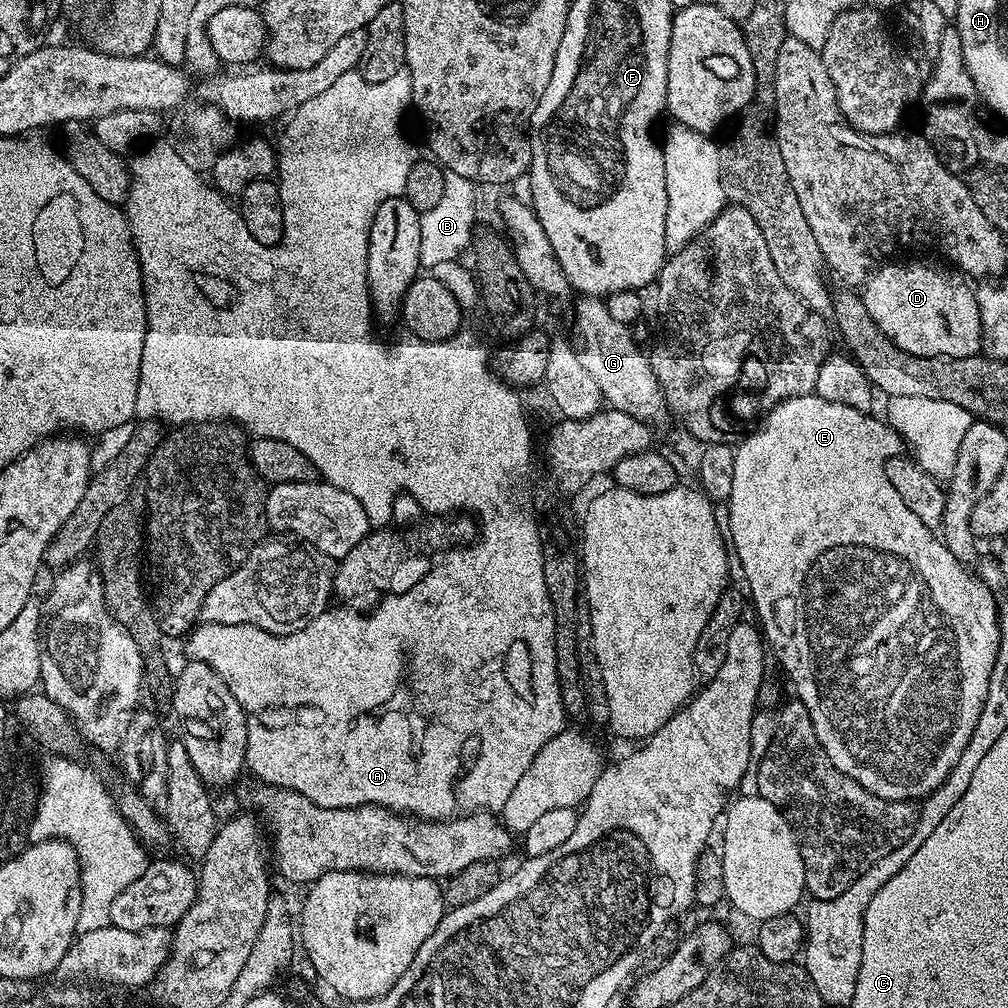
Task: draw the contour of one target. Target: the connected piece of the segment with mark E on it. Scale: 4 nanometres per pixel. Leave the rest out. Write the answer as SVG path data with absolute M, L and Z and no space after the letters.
M815 394L795 396L777 404L763 417L763 420L765 419L764 425L757 432L750 433L735 449L733 489L730 490L730 496L726 501L726 508L728 508L726 532L730 537L730 548L735 559L736 556L740 559L740 568L744 571L745 582L748 583L749 589L747 588L747 591L750 593L750 604L751 607L752 604L756 607L757 618L755 617L755 619L762 629L767 647L770 649L771 655L772 652L776 655L776 660L784 667L785 674L792 679L792 684L796 687L795 699L801 700L806 706L806 710L810 714L810 722L814 726L814 734L818 734L818 742L822 742L830 762L834 762L834 766L838 770L842 770L842 774L854 778L854 782L858 782L863 788L870 790L870 794L878 794L878 798L920 802L923 801L925 796L928 796L934 790L938 790L938 786L942 786L942 782L950 774L950 770L954 770L954 762L958 762L958 758L962 758L962 750L966 750L966 742L970 742L970 738L974 734L974 726L978 724L978 718L984 712L984 703L990 694L988 688L991 682L991 672L998 667L1000 613L998 611L998 600L992 597L993 589L983 582L978 575L971 571L968 573L964 569L967 567L962 561L954 558L954 554L950 554L950 550L944 545L943 539L933 529L928 528L922 522L918 522L918 518L911 512L910 506L906 506L906 502L902 502L898 490L894 490L894 486L890 486L890 478L886 478L886 470L884 469L886 454L888 456L899 456L905 451L906 445L896 431L886 422L881 423L881 428L879 428L874 417L875 415L867 412L854 410L852 406L842 406L842 402L826 402Z

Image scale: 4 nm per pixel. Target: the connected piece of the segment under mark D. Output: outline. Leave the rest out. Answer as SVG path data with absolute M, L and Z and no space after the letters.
M896 262L881 264L862 288L866 310L885 338L915 356L966 358L977 355L981 347L975 291L968 289L963 284L965 281L947 267L892 263Z

